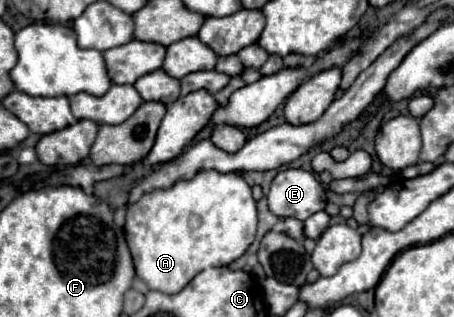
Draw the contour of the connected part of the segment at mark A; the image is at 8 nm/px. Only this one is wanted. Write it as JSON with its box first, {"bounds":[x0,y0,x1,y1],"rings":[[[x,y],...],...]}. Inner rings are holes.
{"bounds":[126,171,256,293],"rings":[[[200,171],[190,181],[178,181],[170,189],[158,189],[142,195],[140,201],[126,205],[126,241],[134,259],[138,277],[154,291],[178,293],[190,279],[206,267],[222,267],[246,253],[256,235],[256,201],[250,185],[238,173]]]}

